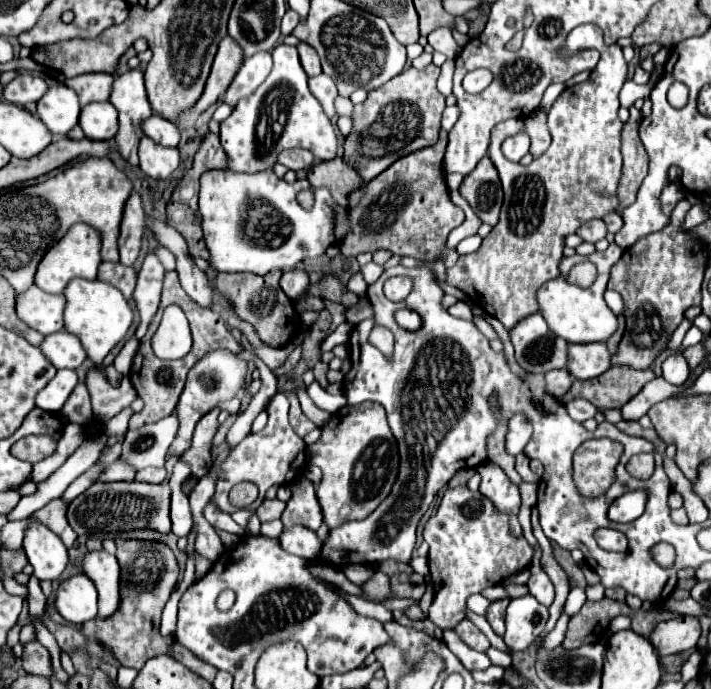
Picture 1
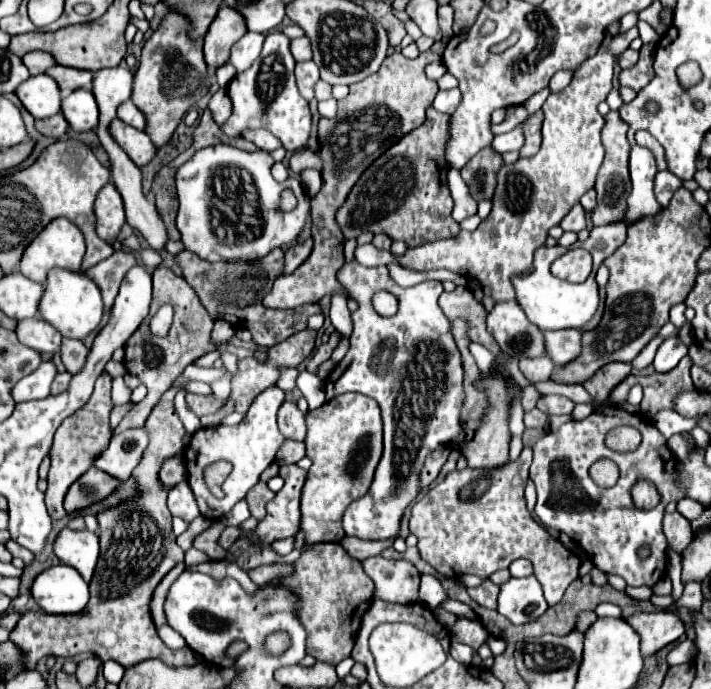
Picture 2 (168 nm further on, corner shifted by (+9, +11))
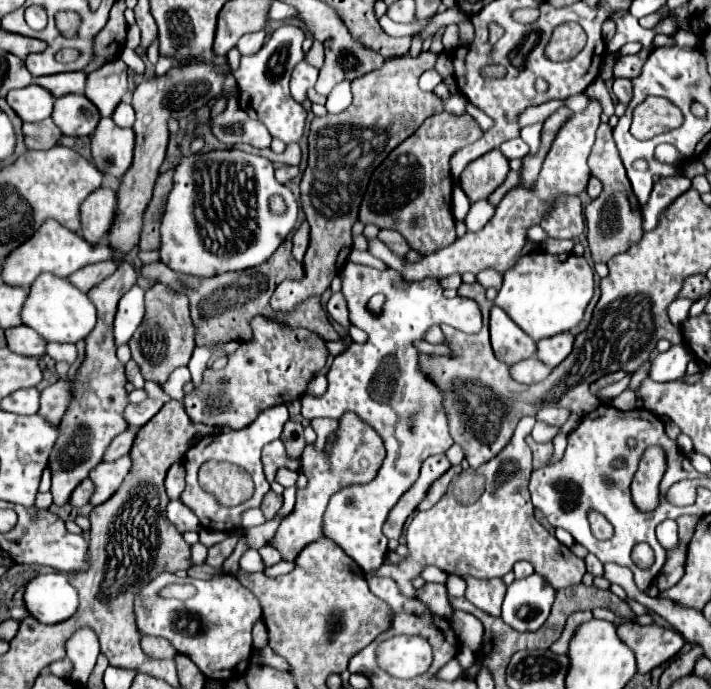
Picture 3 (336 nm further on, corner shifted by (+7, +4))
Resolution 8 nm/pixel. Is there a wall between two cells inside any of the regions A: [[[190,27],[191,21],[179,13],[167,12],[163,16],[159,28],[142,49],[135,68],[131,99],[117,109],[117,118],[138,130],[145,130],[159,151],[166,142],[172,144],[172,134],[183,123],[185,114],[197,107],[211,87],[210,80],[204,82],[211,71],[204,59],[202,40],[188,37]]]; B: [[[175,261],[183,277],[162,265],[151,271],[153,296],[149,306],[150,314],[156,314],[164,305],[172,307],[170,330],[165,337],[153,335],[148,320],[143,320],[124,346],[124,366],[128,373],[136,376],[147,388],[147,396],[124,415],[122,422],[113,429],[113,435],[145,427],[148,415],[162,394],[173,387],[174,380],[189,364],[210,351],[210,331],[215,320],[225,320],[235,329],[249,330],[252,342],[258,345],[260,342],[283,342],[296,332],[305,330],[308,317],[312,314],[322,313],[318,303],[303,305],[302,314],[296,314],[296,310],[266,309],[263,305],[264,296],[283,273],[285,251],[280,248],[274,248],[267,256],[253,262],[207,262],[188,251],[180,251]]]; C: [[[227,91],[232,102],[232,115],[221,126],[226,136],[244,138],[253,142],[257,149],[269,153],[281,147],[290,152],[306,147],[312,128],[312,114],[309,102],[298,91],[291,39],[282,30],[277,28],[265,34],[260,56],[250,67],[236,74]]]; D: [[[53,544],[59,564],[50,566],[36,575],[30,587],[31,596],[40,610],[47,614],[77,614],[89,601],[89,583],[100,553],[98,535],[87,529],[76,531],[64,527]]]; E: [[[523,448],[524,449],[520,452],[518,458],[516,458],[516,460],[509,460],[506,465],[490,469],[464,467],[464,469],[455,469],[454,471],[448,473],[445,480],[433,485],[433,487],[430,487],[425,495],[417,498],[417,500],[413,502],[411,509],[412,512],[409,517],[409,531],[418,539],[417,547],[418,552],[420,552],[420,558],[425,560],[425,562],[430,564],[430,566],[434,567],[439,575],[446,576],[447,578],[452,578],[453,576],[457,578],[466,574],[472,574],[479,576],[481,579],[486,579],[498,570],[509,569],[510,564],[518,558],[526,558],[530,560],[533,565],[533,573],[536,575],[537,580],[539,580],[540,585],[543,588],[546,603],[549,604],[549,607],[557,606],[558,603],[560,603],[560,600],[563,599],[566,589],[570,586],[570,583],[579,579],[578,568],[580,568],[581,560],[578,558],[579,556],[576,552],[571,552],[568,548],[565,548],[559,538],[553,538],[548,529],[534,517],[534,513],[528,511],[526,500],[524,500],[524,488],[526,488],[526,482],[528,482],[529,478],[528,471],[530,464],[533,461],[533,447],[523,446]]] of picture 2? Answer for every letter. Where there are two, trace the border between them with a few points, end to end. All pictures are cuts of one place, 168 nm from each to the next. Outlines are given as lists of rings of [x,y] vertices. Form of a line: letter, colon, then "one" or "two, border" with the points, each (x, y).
A: two, border (131, 98), (131, 101), (144, 117), (145, 129)
B: two, border (183, 276), (183, 279), (194, 290), (199, 303), (215, 319)
C: two, border (241, 136), (240, 134), (246, 128), (263, 127), (268, 129), (283, 146)
D: two, border (59, 563), (71, 565), (88, 583)
E: one

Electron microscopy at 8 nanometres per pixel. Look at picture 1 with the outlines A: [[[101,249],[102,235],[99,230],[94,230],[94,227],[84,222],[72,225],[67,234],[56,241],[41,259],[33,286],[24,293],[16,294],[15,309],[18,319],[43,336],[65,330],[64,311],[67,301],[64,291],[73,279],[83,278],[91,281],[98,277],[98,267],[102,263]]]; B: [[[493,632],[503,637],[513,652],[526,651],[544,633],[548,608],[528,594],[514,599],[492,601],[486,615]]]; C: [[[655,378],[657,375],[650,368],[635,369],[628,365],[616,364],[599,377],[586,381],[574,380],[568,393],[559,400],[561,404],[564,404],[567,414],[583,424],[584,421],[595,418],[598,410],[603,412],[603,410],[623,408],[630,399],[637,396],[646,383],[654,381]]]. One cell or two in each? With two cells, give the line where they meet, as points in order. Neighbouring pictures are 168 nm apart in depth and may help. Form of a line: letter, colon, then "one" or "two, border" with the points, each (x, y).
A: two, border (33, 284), (47, 292), (63, 294)
B: two, border (510, 599), (503, 617), (505, 626), (503, 637)
C: two, border (563, 403), (570, 398), (583, 397), (588, 399), (598, 409)

